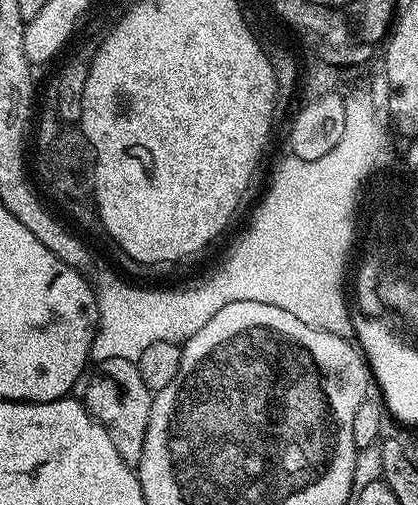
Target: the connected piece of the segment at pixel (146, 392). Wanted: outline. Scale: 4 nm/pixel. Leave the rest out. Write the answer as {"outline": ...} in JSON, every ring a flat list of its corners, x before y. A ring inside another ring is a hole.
{"outline":[[111,357,100,360,96,366,97,372,88,376,89,384,83,394,85,408,95,421,99,421,99,425,103,425,103,429,107,429,107,437,111,437,111,441,115,441,115,449,119,449,119,457,123,457,128,467,136,468,143,457,154,392,144,384,134,360]]}

